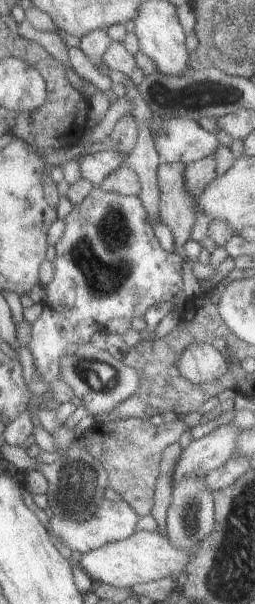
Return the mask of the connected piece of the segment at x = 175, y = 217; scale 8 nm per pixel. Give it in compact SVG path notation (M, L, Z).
M172 162L159 164L156 183L159 189L158 219L173 235L174 254L181 254L181 247L190 239L194 225L194 201L186 191L183 173L186 164Z

